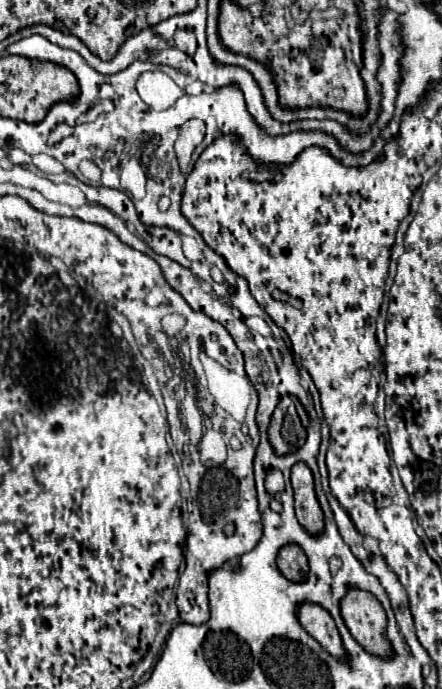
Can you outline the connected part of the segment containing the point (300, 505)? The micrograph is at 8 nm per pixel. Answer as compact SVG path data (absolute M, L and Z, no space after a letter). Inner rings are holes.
M298 462L292 468L292 488L294 488L296 518L298 518L300 526L304 526L304 530L312 536L320 534L324 530L322 508L314 494L312 472L304 462Z

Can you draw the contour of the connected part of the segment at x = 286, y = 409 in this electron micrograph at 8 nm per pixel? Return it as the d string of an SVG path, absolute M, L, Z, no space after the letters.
M284 396L274 414L268 428L268 440L276 454L292 454L306 442L306 428L298 414L298 398L296 396Z

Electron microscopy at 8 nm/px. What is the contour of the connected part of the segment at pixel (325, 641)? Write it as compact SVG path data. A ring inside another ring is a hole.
M300 604L298 608L298 618L304 630L318 640L318 644L332 654L334 658L340 658L340 662L348 662L348 654L344 654L344 644L340 638L340 632L336 630L336 624L332 616L318 604Z

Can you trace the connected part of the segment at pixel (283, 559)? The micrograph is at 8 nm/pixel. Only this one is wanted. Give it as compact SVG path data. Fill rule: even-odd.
M288 544L278 554L278 568L290 582L302 582L308 574L308 560L300 546Z

